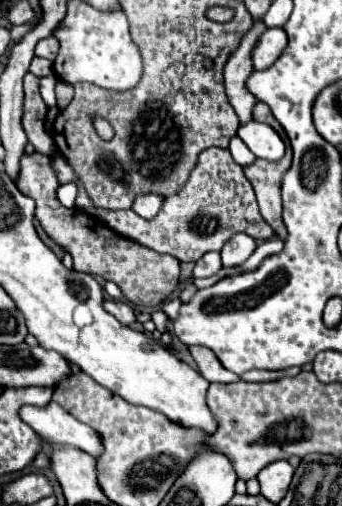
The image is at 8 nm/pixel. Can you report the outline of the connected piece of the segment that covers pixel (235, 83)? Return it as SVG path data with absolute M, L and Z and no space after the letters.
M254 21L248 33L240 39L240 45L230 55L230 59L224 65L224 85L230 105L234 107L236 115L240 117L240 123L252 121L252 109L256 103L256 97L246 89L246 79L252 73L252 49L258 41L258 37L264 33L266 25L262 21Z

